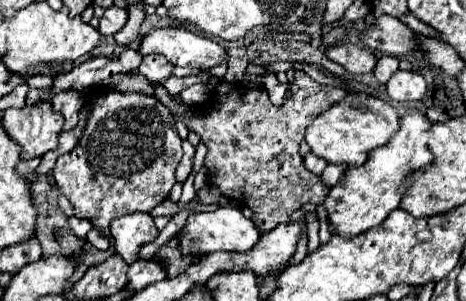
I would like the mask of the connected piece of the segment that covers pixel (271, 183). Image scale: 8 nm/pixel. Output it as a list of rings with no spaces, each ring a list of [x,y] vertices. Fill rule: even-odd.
[[[296,72],[296,80],[290,86],[284,104],[274,106],[264,88],[248,88],[246,84],[234,84],[228,96],[212,98],[204,106],[188,110],[186,124],[208,146],[206,170],[208,182],[218,186],[228,198],[244,202],[254,214],[256,226],[266,232],[278,224],[290,220],[290,214],[302,204],[322,204],[328,186],[322,186],[320,176],[310,174],[302,166],[298,144],[306,136],[306,128],[326,112],[334,102],[344,100],[342,88],[324,86],[314,82],[308,74]]]

